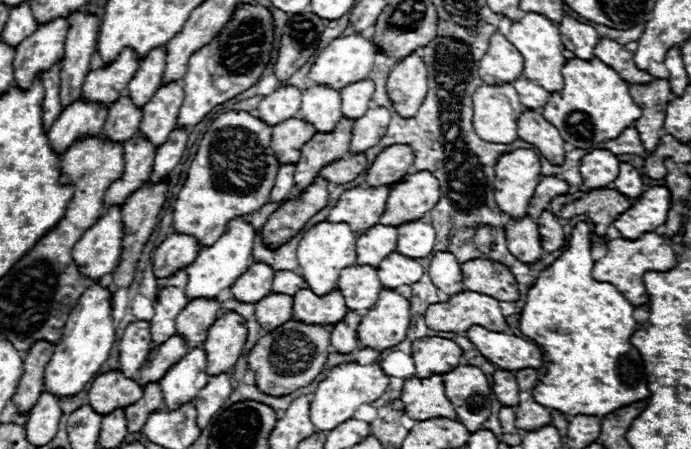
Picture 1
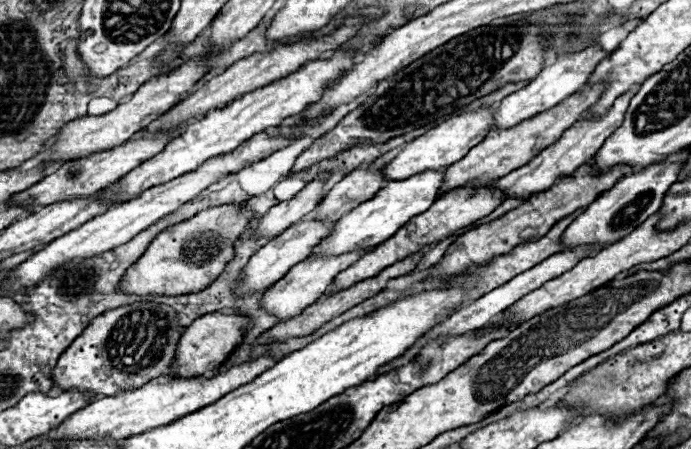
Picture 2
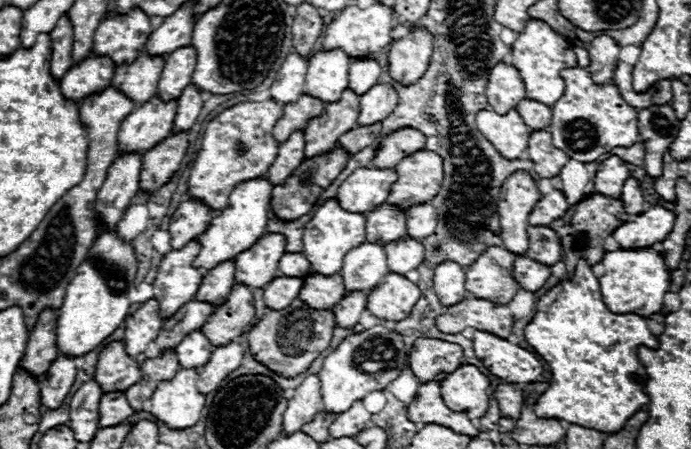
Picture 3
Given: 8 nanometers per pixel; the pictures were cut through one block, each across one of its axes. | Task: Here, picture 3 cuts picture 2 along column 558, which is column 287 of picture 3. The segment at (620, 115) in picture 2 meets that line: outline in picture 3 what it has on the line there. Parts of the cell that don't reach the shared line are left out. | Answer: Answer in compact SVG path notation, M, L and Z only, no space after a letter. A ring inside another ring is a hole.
M296 130L286 142L280 144L278 156L274 164L268 168L268 180L272 184L280 184L282 180L286 180L286 176L290 176L290 172L294 172L294 168L298 168L302 160L304 160L304 132Z

